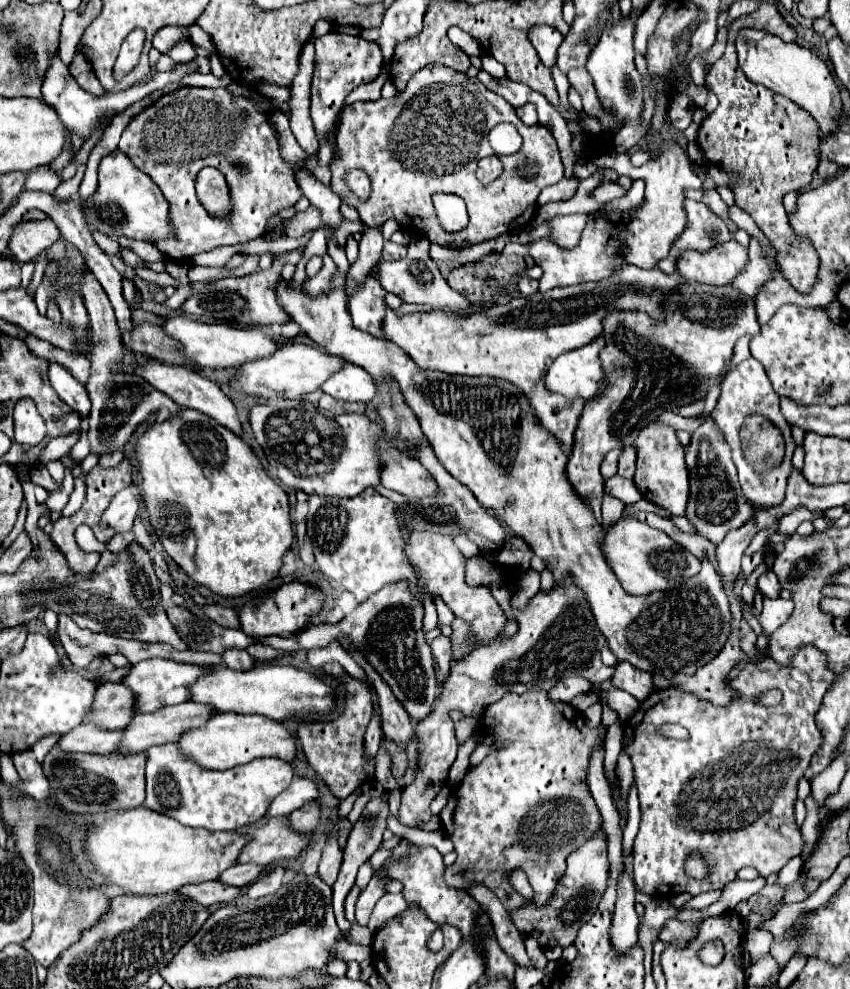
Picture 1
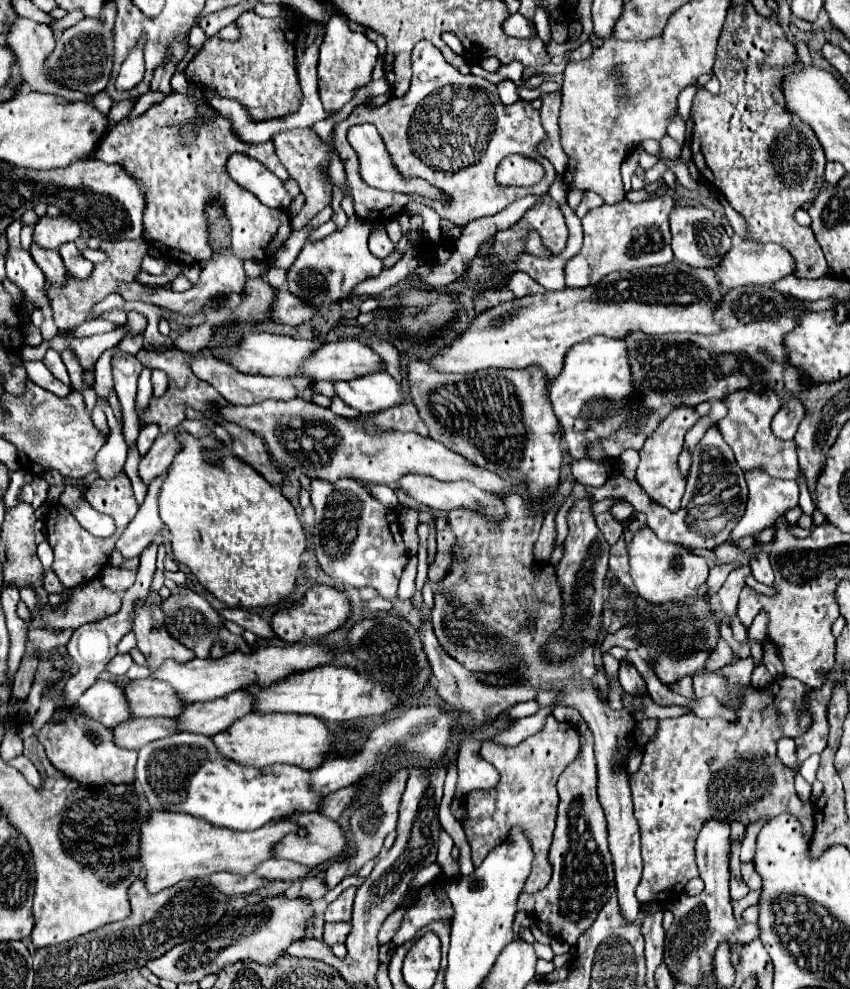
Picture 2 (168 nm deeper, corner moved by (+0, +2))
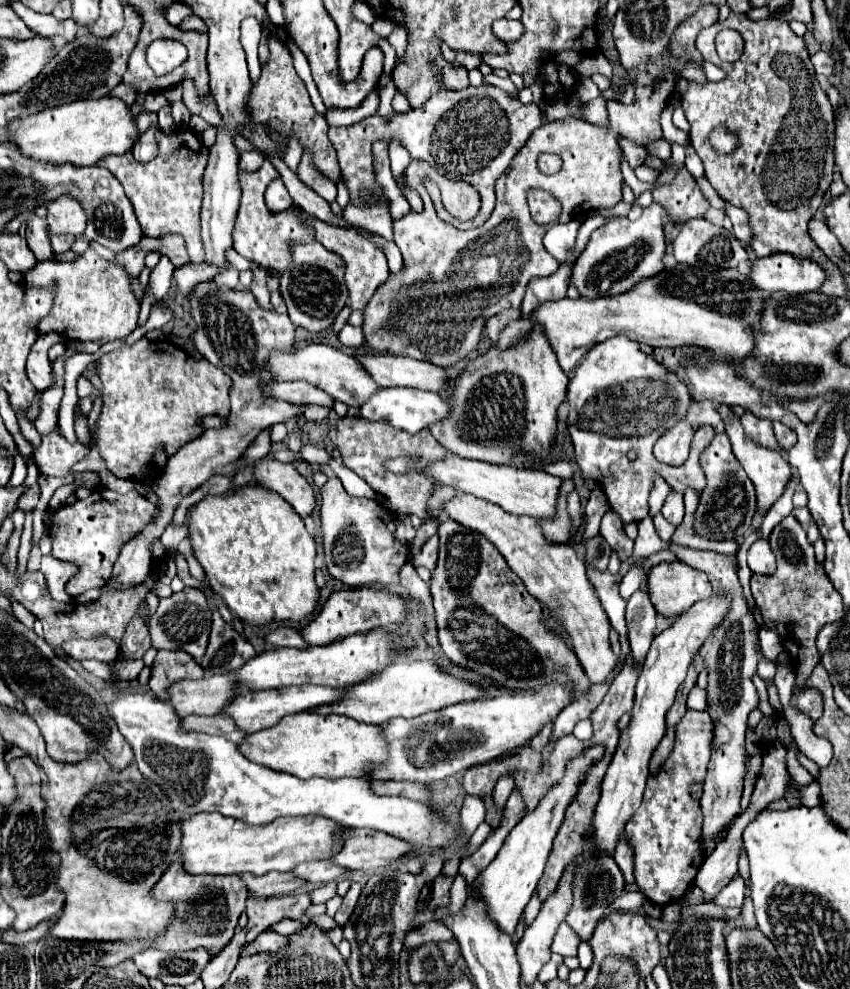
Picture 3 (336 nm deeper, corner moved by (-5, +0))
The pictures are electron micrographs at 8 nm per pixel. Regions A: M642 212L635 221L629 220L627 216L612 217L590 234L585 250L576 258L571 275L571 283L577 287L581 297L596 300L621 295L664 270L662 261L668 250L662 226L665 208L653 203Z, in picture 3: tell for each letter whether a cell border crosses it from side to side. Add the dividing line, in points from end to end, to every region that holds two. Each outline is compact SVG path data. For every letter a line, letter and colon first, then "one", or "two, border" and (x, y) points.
A: one

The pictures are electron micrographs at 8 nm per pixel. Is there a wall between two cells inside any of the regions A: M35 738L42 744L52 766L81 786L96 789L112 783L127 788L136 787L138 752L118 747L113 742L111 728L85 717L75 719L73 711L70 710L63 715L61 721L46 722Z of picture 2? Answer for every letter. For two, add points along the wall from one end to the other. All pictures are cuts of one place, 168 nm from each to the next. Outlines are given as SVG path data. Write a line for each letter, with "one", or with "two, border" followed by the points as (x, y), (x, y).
A: one

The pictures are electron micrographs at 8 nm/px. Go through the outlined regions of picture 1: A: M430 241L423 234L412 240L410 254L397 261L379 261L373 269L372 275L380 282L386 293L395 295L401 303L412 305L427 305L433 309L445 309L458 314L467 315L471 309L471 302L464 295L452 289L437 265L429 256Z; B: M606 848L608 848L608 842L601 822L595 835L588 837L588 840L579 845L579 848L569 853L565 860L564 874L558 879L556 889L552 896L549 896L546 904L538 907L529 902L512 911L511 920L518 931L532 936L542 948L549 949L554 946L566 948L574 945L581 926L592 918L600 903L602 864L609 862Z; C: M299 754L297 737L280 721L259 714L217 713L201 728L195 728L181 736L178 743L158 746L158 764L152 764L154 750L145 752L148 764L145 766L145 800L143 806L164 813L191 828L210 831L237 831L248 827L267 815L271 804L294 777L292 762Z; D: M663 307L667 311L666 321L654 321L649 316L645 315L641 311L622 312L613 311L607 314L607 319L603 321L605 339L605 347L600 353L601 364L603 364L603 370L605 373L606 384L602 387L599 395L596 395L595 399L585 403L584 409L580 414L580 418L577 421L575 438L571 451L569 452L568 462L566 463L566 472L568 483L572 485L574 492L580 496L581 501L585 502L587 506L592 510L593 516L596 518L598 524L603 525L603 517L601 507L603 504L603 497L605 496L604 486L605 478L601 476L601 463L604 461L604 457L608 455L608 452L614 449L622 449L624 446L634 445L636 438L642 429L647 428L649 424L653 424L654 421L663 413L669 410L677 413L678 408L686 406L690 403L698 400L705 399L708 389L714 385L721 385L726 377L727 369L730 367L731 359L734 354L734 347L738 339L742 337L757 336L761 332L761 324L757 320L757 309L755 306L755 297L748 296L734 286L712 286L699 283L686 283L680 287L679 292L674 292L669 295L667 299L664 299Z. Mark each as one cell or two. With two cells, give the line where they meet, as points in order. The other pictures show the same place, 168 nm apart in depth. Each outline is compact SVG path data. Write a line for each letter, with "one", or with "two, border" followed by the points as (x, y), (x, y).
A: one
B: one
C: two, border (177, 743), (182, 752), (206, 768), (227, 769), (257, 758), (278, 758), (289, 763)
D: one

